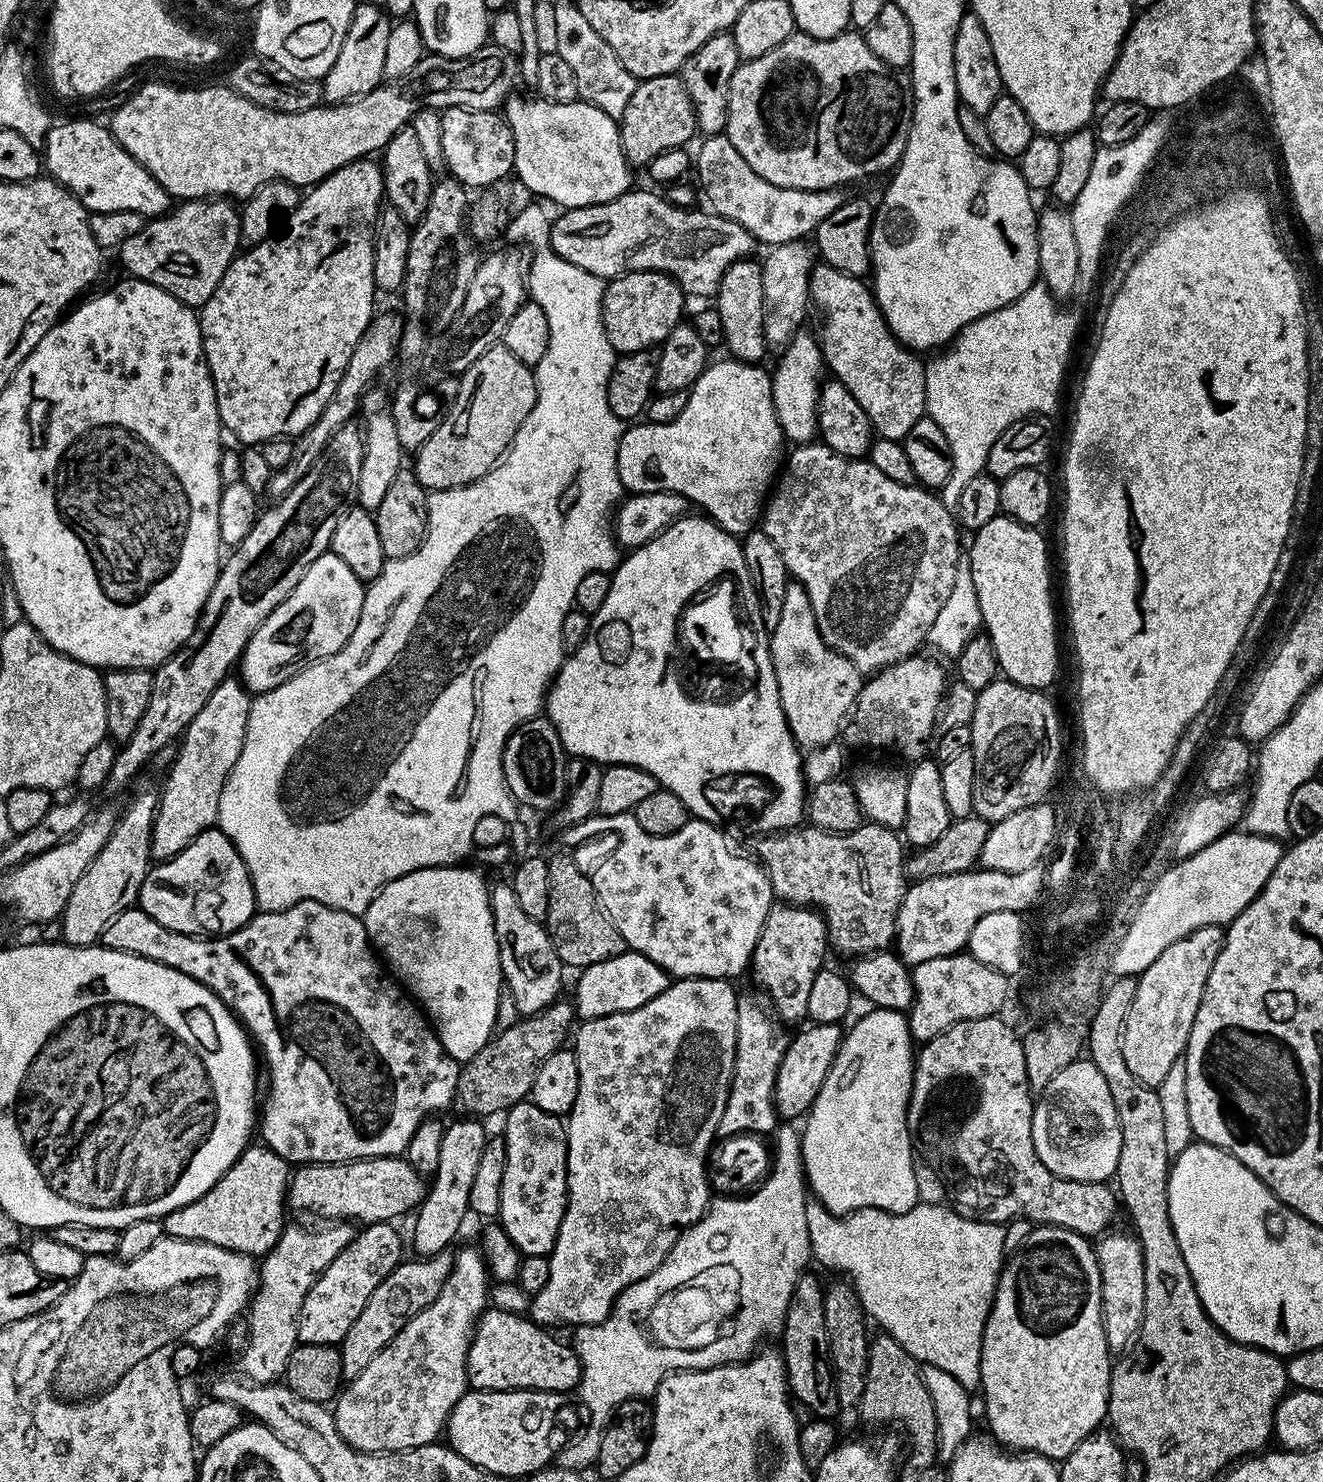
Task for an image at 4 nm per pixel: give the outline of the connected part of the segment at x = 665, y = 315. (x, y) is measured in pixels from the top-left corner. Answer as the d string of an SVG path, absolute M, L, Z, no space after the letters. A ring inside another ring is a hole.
M627 272L621 276L613 276L604 285L604 305L602 306L604 329L610 346L618 354L637 352L647 348L655 349L663 344L670 330L674 330L674 326L681 323L683 316L680 315L684 312L684 300L686 301L686 293L671 276L667 276L664 272Z

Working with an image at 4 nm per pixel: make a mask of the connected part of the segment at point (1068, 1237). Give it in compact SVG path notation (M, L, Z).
M1041 1224L1033 1227L1026 1238L1018 1259L1009 1259L1000 1270L1000 1280L996 1284L996 1296L992 1299L992 1308L988 1311L988 1321L984 1327L984 1341L980 1347L980 1388L985 1400L985 1417L988 1428L1005 1444L1005 1449L1019 1450L1024 1454L1045 1456L1053 1462L1063 1462L1071 1454L1074 1446L1092 1435L1105 1423L1108 1415L1108 1395L1110 1394L1110 1378L1112 1377L1113 1357L1108 1350L1104 1315L1102 1314L1102 1278L1096 1257L1093 1241L1087 1236L1078 1234L1058 1224Z

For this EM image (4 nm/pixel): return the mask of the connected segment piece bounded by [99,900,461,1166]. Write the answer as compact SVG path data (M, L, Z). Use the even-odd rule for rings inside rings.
M303 900L281 912L257 911L256 915L250 918L250 922L246 922L246 926L234 930L229 936L201 938L170 930L162 926L162 922L154 922L154 918L150 918L150 914L146 914L138 906L133 906L122 910L122 914L118 914L118 918L114 918L110 926L106 926L106 930L100 935L99 943L115 952L134 954L165 964L202 982L236 1013L240 1023L258 1045L263 1063L264 1060L268 1063L268 1097L265 1100L263 1097L262 1111L258 1116L259 1139L267 1148L274 1150L274 1154L288 1161L289 1165L346 1164L349 1160L369 1160L379 1156L403 1157L410 1146L410 1138L414 1138L414 1130L418 1130L420 1123L433 1114L440 1114L447 1104L451 1105L456 1099L461 1065L453 1056L446 1054L427 1015L421 1011L415 999L386 971L385 965L381 963L373 949L372 941L368 938L368 932L360 916L350 914L346 910L331 908L322 902Z

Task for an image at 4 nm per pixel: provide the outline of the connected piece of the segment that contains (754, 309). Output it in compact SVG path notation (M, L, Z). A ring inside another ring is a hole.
M745 258L734 262L722 274L720 285L714 297L714 311L722 318L723 347L728 348L727 355L733 360L743 360L745 364L756 364L769 351L764 337L764 315L762 314L762 270L761 261L756 258Z

